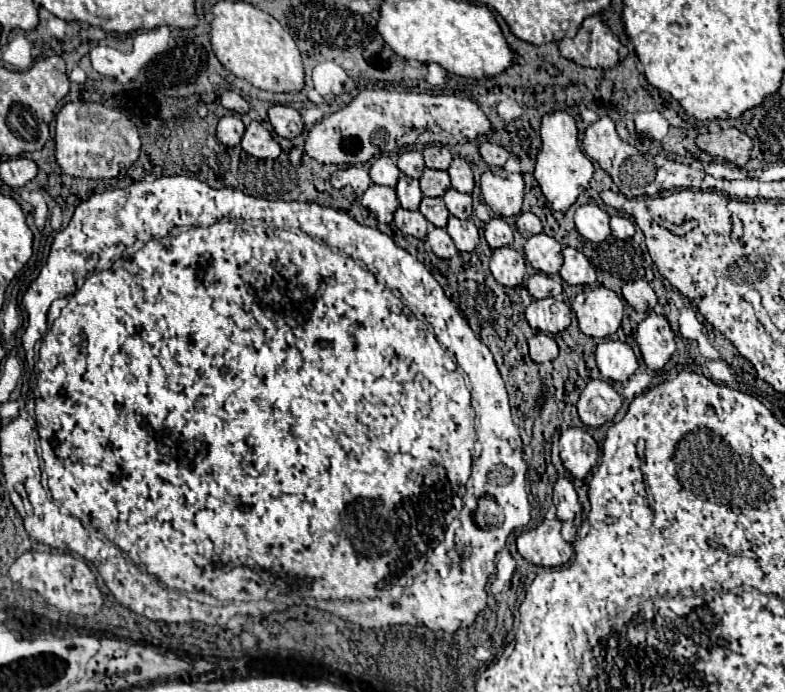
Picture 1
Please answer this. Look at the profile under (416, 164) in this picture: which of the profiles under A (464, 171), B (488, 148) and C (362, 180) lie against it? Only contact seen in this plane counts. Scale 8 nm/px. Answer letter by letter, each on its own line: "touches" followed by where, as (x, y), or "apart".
A: apart
B: apart
C: apart

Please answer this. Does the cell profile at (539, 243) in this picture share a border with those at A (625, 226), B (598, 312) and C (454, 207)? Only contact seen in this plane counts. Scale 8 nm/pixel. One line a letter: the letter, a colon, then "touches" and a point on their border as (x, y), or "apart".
A: apart
B: apart
C: apart

